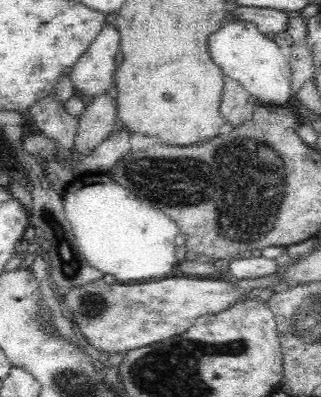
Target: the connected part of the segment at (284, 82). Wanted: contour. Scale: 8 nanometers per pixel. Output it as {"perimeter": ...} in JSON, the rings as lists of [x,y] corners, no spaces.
{"perimeter":[[[226,20],[222,28],[209,36],[208,50],[226,78],[239,82],[260,104],[289,104],[292,91],[288,53],[259,33],[257,25],[243,20]]]}

